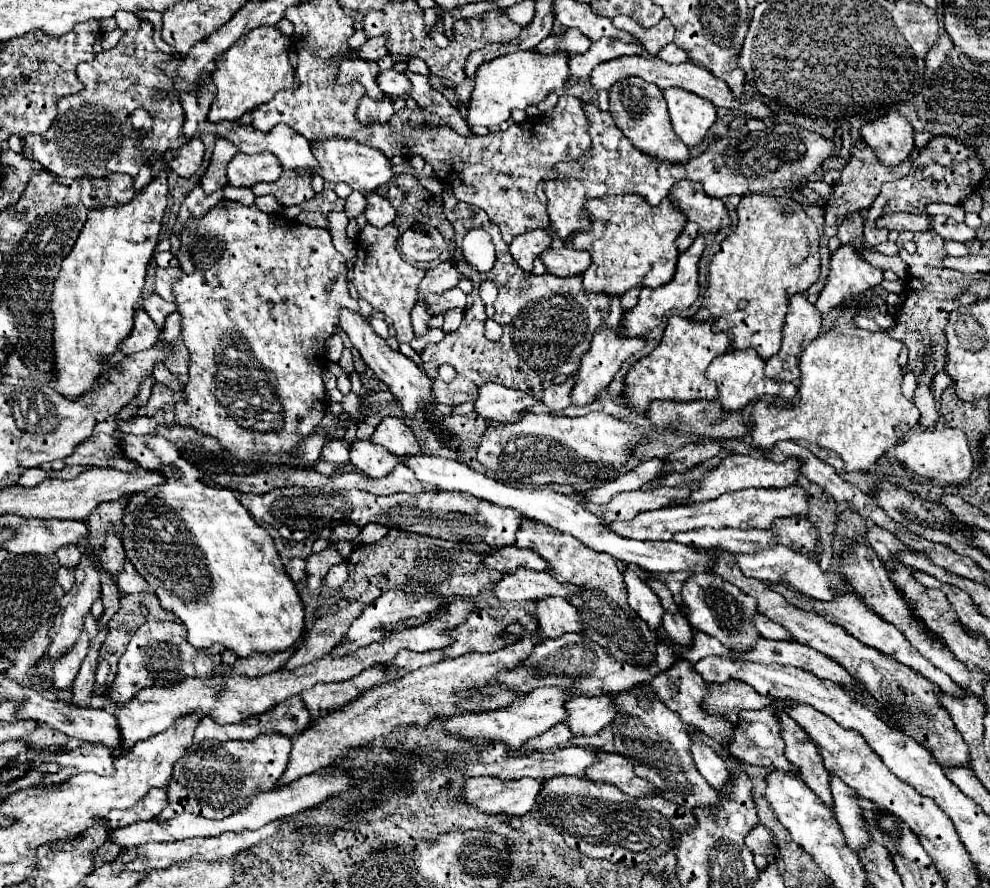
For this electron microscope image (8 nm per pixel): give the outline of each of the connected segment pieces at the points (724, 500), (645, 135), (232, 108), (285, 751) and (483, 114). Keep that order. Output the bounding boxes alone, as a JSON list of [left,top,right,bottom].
[[610,485,808,541],[610,77,690,163],[208,27,294,123],[156,733,292,821],[466,51,570,129]]

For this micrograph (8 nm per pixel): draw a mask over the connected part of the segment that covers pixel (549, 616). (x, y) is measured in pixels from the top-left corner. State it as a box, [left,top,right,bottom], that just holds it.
[534,597,580,639]

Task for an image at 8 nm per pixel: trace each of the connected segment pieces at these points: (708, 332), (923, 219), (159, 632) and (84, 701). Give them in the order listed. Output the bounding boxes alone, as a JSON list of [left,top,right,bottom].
[[622,317,732,417],[876,213,930,231],[102,621,224,705],[70,629,106,707]]

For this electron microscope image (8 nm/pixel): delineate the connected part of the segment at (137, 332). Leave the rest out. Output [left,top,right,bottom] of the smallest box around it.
[120,309,160,357]

